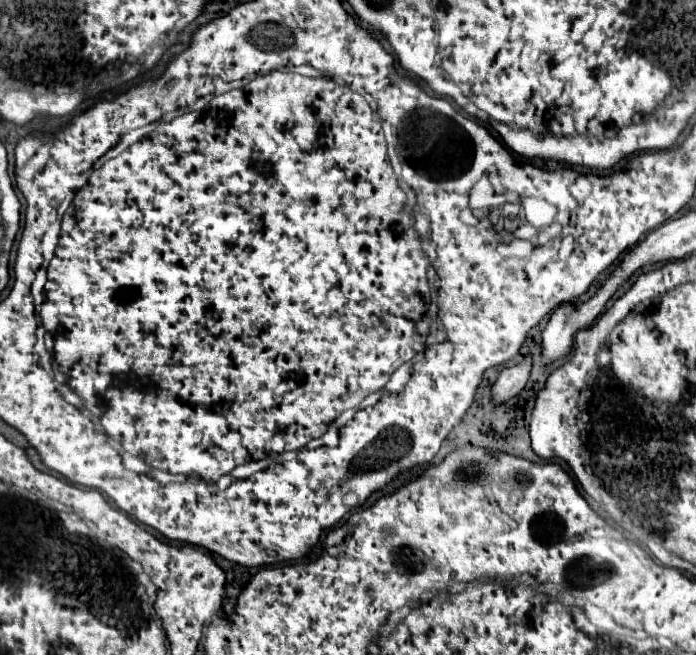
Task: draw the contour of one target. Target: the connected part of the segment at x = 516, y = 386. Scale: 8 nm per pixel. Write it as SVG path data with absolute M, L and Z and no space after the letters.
M526 356L520 364L512 368L504 368L500 372L498 380L492 386L492 404L496 408L504 406L508 400L516 398L522 392L522 388L526 386L528 374L530 374L530 366L532 366L532 360Z

